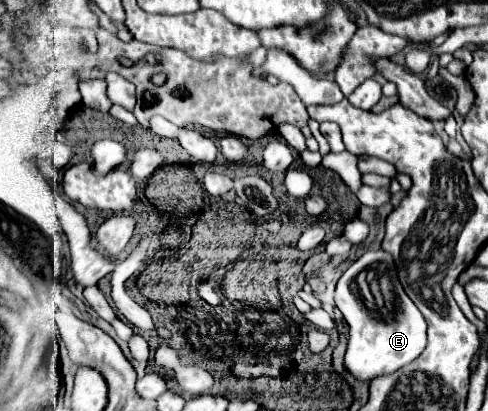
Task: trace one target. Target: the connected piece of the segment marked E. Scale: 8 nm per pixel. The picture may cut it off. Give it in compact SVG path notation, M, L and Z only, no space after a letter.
M364 253L352 267L348 267L348 271L340 277L340 281L336 285L336 307L342 311L348 327L350 327L350 339L348 339L348 349L344 355L344 367L358 381L372 381L374 377L390 375L390 373L410 365L426 347L426 319L422 317L420 309L414 305L414 301L402 289L394 269L392 269L392 283L398 293L398 311L390 319L384 319L382 315L372 315L366 309L362 297L358 297L352 291L354 279L358 277L360 271L368 269L370 263L376 261L376 255L377 253Z

